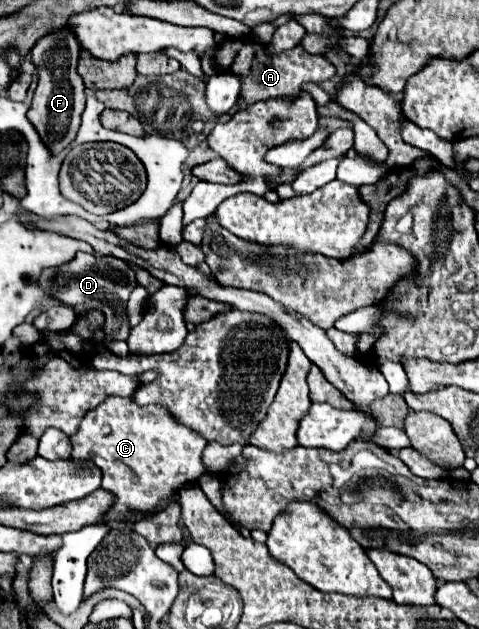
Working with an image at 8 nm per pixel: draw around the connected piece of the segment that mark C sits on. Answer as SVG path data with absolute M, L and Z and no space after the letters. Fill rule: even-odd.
M108 396L108 400L88 410L76 436L70 440L70 458L98 466L102 470L100 488L114 494L114 504L102 524L128 522L132 514L150 514L164 498L174 496L184 484L196 482L204 472L202 452L208 444L204 436L176 422L164 406L138 406L134 398L120 396Z

